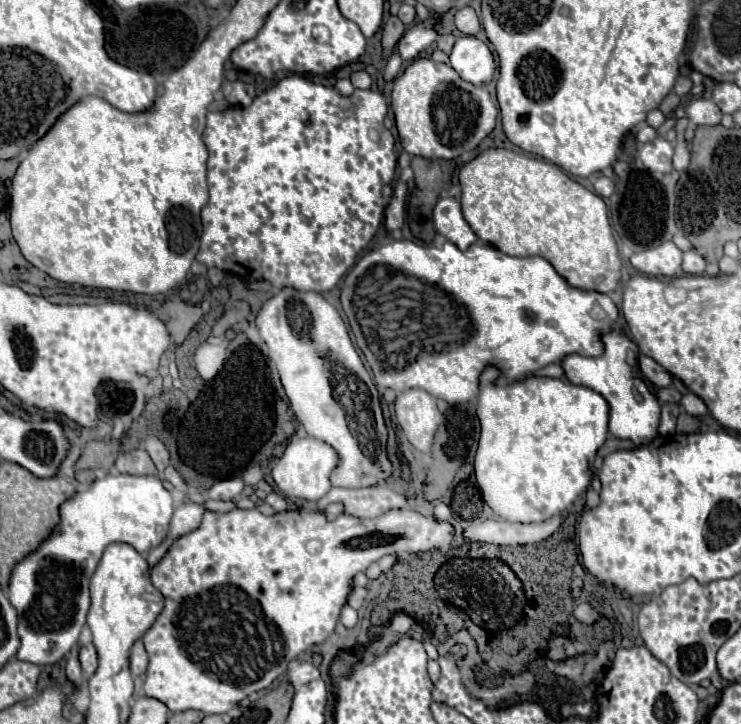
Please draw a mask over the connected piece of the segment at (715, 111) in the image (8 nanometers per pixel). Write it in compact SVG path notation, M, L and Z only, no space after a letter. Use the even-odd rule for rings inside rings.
M698 97L692 99L686 107L686 117L696 123L696 125L720 125L722 119L722 111L718 109L716 103L712 103L710 99Z

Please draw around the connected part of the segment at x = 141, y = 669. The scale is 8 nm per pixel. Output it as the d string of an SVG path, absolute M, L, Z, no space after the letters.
M136 641L130 653L130 671L132 675L144 675L148 669L148 653L142 645L142 641Z

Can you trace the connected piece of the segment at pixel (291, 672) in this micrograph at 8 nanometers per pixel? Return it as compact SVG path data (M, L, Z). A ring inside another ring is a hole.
M294 661L288 667L288 679L290 679L292 685L304 685L308 681L320 679L320 671L312 663L298 663L298 661Z

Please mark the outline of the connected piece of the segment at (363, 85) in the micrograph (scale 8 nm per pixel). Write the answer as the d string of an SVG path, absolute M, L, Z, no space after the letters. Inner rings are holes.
M356 71L356 73L352 73L350 81L352 81L352 85L354 85L356 89L370 89L370 87L372 87L372 77L370 77L366 71Z

